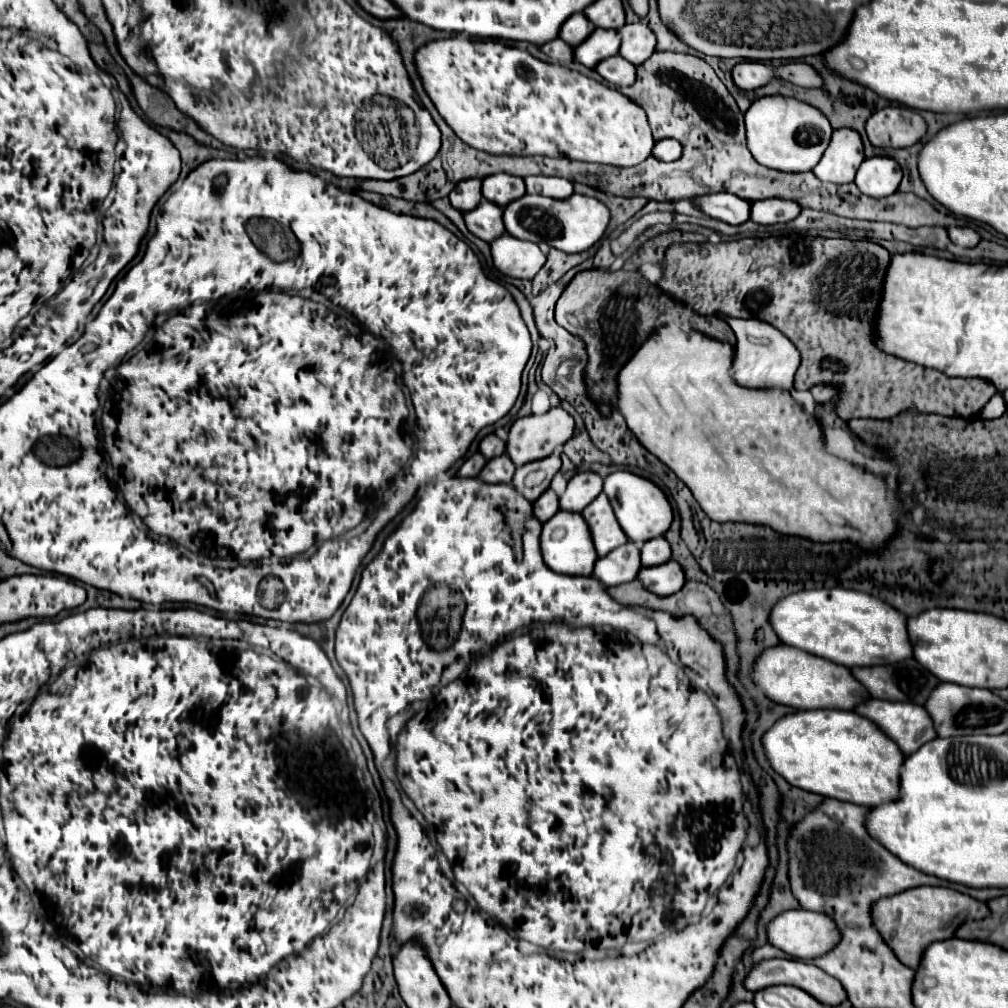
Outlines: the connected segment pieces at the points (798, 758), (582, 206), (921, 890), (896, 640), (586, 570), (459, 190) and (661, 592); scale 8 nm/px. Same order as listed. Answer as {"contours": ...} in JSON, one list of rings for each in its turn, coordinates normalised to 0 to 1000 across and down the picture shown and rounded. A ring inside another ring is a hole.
{"contours":[[[[798,704],[772,714],[758,730],[766,762],[796,784],[867,802],[893,790],[893,762],[899,752],[873,722],[839,704]]],[[[520,192],[518,196],[506,200],[500,206],[500,224],[504,232],[532,242],[542,240],[544,244],[554,246],[558,250],[583,248],[587,242],[591,242],[597,236],[603,220],[605,220],[603,206],[595,198],[577,192],[567,192],[562,198],[546,198],[534,192],[532,194]]],[[[927,879],[903,881],[889,889],[875,891],[865,899],[865,911],[871,925],[877,929],[877,933],[887,942],[891,952],[907,962],[915,952],[917,940],[925,937],[925,921],[927,921],[927,935],[931,935],[946,929],[948,921],[956,917],[960,911],[972,913],[978,909],[982,909],[982,901],[978,895],[970,895],[944,881],[927,881]],[[940,921],[942,921],[942,929],[940,929]]],[[[815,583],[784,589],[766,603],[764,617],[778,639],[839,663],[889,659],[891,655],[905,653],[903,635],[899,631],[899,609],[851,585]]],[[[554,508],[550,514],[540,518],[538,524],[538,552],[540,558],[554,569],[569,569],[569,571],[585,571],[593,550],[589,548],[589,538],[585,536],[585,524],[581,524],[581,516],[577,516],[575,508]]],[[[466,177],[466,179],[458,179],[452,183],[450,190],[444,192],[446,202],[458,210],[466,210],[470,208],[476,198],[478,198],[478,190],[476,190],[478,181],[474,177]]],[[[663,556],[647,563],[637,563],[633,573],[639,577],[641,583],[645,583],[645,587],[653,591],[665,591],[681,579],[679,565],[671,556]]]]}

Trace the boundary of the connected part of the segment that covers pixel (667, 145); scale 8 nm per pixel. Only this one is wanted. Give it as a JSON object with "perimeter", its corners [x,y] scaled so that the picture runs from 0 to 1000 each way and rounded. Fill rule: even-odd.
{"perimeter":[[[659,137],[659,139],[651,141],[647,153],[657,161],[667,161],[667,159],[673,159],[677,155],[677,143],[669,137]]]}

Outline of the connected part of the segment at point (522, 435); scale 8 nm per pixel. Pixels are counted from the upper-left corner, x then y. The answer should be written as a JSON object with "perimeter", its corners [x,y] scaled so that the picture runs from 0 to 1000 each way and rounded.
{"perimeter":[[[552,403],[552,405],[546,405],[542,411],[526,411],[526,413],[514,415],[506,425],[502,446],[504,446],[504,452],[510,456],[510,460],[518,462],[522,458],[546,452],[550,444],[562,440],[562,437],[565,437],[567,431],[569,431],[569,415],[560,405]]]}

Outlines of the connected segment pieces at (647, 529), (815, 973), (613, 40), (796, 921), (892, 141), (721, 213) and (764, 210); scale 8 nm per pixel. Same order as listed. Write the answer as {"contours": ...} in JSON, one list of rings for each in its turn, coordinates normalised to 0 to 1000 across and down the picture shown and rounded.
{"contours":[[[[609,468],[609,470],[601,472],[599,488],[605,492],[613,518],[627,538],[637,540],[645,534],[653,534],[663,528],[663,524],[669,516],[669,508],[667,508],[667,502],[665,502],[661,490],[649,478],[645,478],[637,472],[631,472],[627,468]]],[[[772,950],[770,952],[758,952],[758,954],[750,956],[750,958],[746,958],[746,962],[744,962],[742,970],[740,970],[740,980],[746,982],[746,984],[752,984],[752,982],[762,980],[762,978],[772,978],[772,976],[796,980],[798,984],[808,988],[817,998],[831,998],[831,996],[835,996],[841,990],[837,978],[831,972],[827,972],[823,966],[815,964],[808,956],[796,954],[796,952],[780,952],[780,950],[778,952],[772,952]]],[[[591,28],[583,36],[581,42],[577,42],[573,48],[569,48],[569,60],[583,67],[589,67],[595,60],[599,60],[603,56],[611,56],[613,44],[615,44],[613,30]]],[[[804,903],[776,905],[774,909],[770,909],[764,915],[762,929],[764,929],[764,937],[768,937],[774,942],[778,942],[780,946],[784,946],[788,950],[796,950],[796,952],[806,952],[808,948],[817,948],[833,933],[833,925],[831,925],[831,919],[827,919],[827,913],[823,913],[823,909],[819,909],[819,907],[804,905]]],[[[881,105],[871,109],[859,121],[859,133],[873,147],[901,147],[919,135],[917,117],[897,105]]],[[[722,190],[692,194],[687,198],[698,212],[720,222],[738,222],[744,218],[744,200]]],[[[762,196],[752,198],[746,202],[746,218],[750,222],[772,222],[772,220],[784,220],[796,210],[794,202],[788,202],[786,198],[776,196]]]]}

